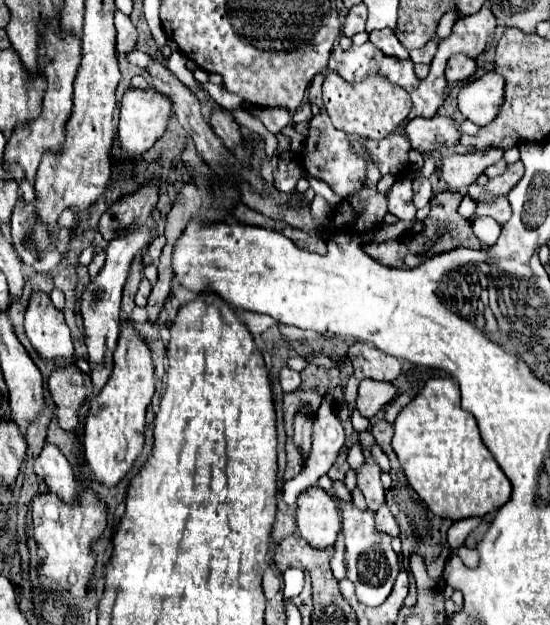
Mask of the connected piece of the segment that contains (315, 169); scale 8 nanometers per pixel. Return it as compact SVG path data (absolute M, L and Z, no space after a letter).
M317 75L313 81L311 81L311 89L309 89L309 101L315 103L319 109L321 109L321 115L313 117L309 121L309 135L303 143L303 151L301 151L301 159L305 163L305 169L325 181L335 195L339 195L341 199L345 195L351 195L353 191L361 191L363 185L365 185L365 169L367 169L367 161L357 157L355 153L349 151L349 143L357 137L353 135L347 135L345 131L339 131L333 127L331 119L327 117L327 111L323 109L323 101L321 101L321 85L323 85L323 75Z

